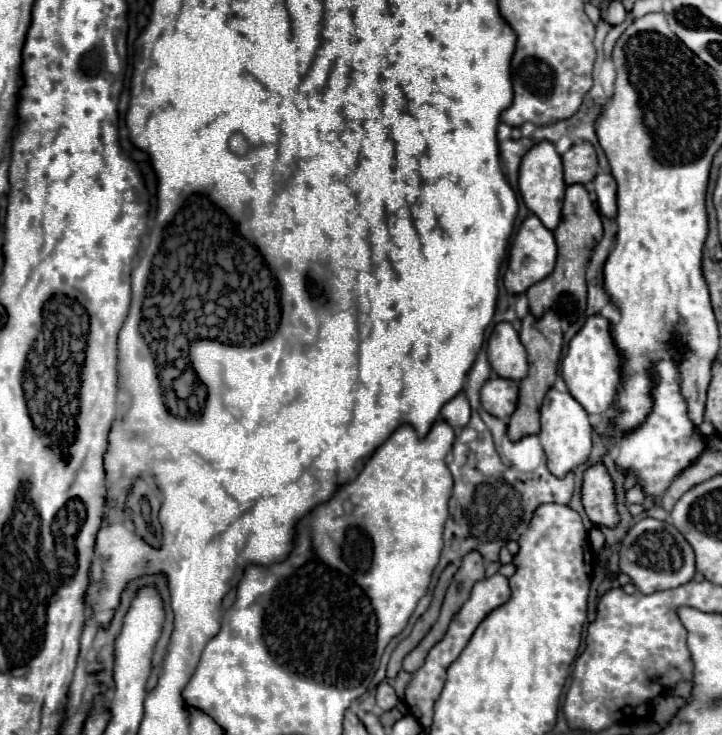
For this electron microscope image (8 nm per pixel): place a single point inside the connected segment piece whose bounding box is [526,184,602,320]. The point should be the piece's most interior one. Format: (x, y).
(564, 291)

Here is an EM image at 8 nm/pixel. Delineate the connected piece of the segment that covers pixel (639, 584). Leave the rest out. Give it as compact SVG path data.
M642 518L636 522L620 548L620 572L628 574L632 584L642 594L682 586L694 578L694 550L686 538L668 522L656 518Z

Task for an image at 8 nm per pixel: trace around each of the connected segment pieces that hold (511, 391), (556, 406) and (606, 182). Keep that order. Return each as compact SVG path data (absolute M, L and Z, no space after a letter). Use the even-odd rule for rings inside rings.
M490 378L480 390L482 406L488 414L496 418L506 418L516 410L518 402L518 382L508 378Z
M550 388L540 408L540 422L542 422L542 430L538 438L548 458L548 470L554 476L562 478L566 472L588 460L592 448L592 440L590 440L592 426L588 422L588 412L570 392L558 392L556 388Z
M598 172L592 182L594 182L594 190L598 194L600 210L608 218L614 218L614 214L616 214L616 182L614 182L614 178L610 174Z

